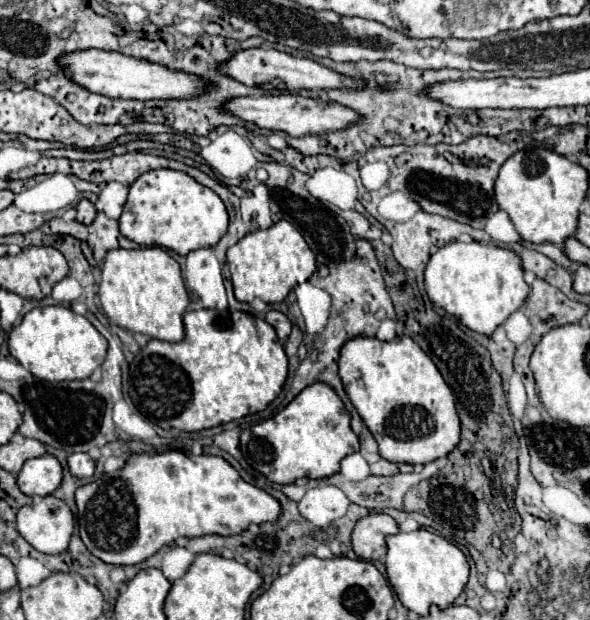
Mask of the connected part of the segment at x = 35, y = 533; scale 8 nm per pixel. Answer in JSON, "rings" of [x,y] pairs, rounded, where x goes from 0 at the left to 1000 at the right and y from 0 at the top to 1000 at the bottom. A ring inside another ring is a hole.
{"rings":[[[61,800],[54,813],[44,813],[27,829],[27,855],[64,890],[102,894],[115,884],[125,832],[108,806],[85,800]]]}

